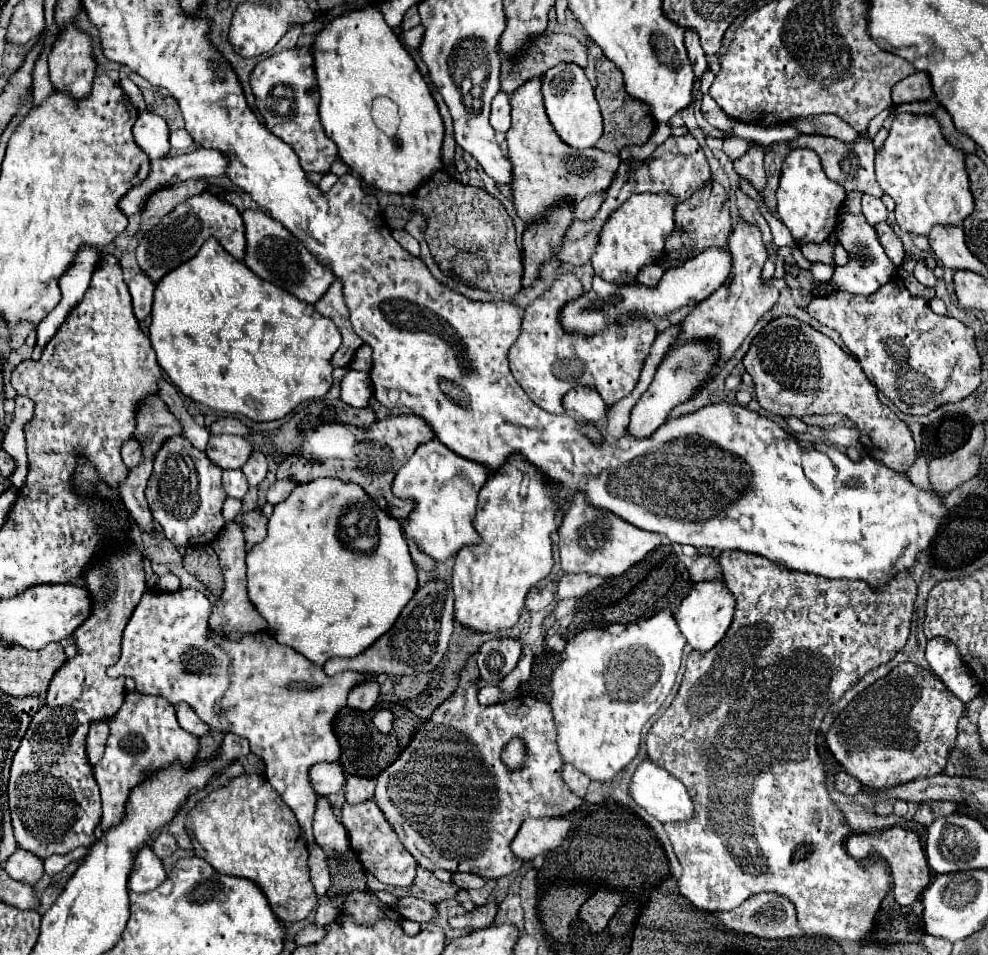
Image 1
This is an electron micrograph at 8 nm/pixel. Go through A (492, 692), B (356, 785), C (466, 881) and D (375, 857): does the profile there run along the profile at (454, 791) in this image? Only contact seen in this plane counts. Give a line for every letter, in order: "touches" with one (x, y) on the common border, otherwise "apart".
A: touches (482, 703)
B: touches (375, 788)
C: touches (470, 873)
D: touches (395, 831)

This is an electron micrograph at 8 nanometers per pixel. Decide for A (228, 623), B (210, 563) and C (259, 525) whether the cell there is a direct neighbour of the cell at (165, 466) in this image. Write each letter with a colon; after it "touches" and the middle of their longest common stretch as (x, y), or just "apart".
A: touches (217, 534)
B: touches (195, 545)
C: apart

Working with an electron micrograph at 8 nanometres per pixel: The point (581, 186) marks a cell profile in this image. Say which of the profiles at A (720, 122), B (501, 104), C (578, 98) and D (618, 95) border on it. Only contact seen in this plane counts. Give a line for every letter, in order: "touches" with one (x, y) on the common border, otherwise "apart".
A: apart
B: touches (510, 114)
C: touches (553, 126)
D: touches (605, 150)

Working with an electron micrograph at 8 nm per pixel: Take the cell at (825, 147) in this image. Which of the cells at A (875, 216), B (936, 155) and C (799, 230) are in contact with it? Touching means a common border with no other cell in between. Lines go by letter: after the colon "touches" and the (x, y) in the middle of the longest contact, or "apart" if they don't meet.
A: touches (871, 195)
B: touches (875, 175)
C: touches (822, 166)

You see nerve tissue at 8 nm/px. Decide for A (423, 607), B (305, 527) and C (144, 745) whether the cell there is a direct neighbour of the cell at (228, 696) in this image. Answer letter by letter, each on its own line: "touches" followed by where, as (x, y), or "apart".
A: touches (344, 671)
B: touches (295, 651)
C: touches (155, 696)

